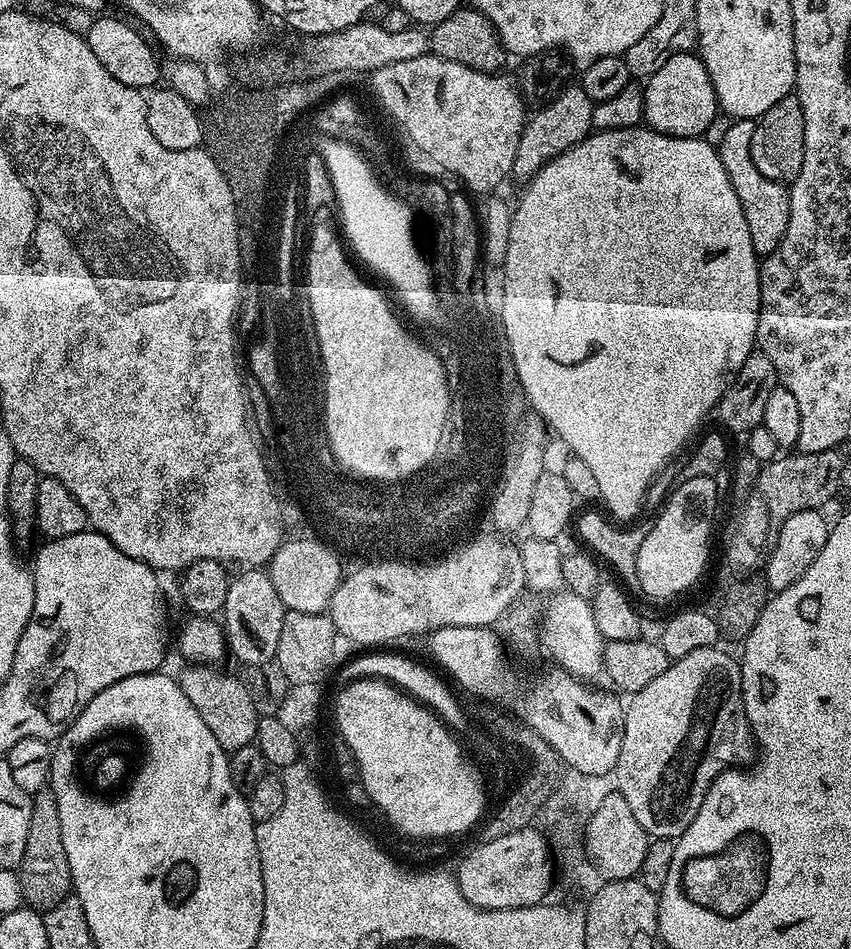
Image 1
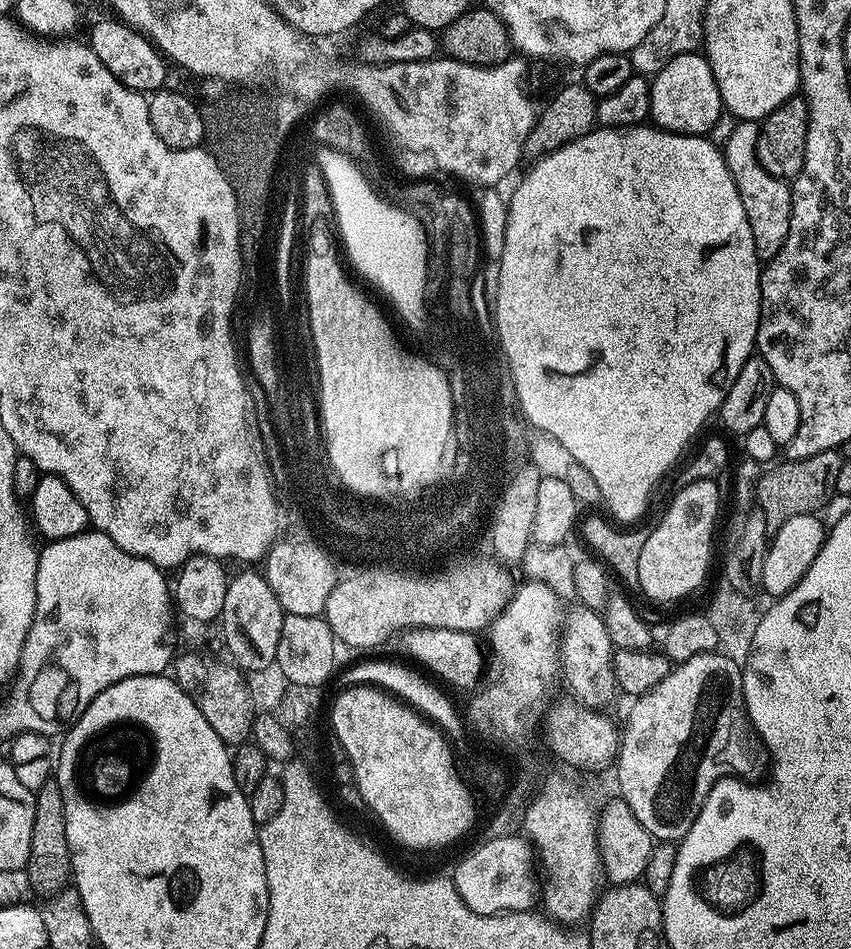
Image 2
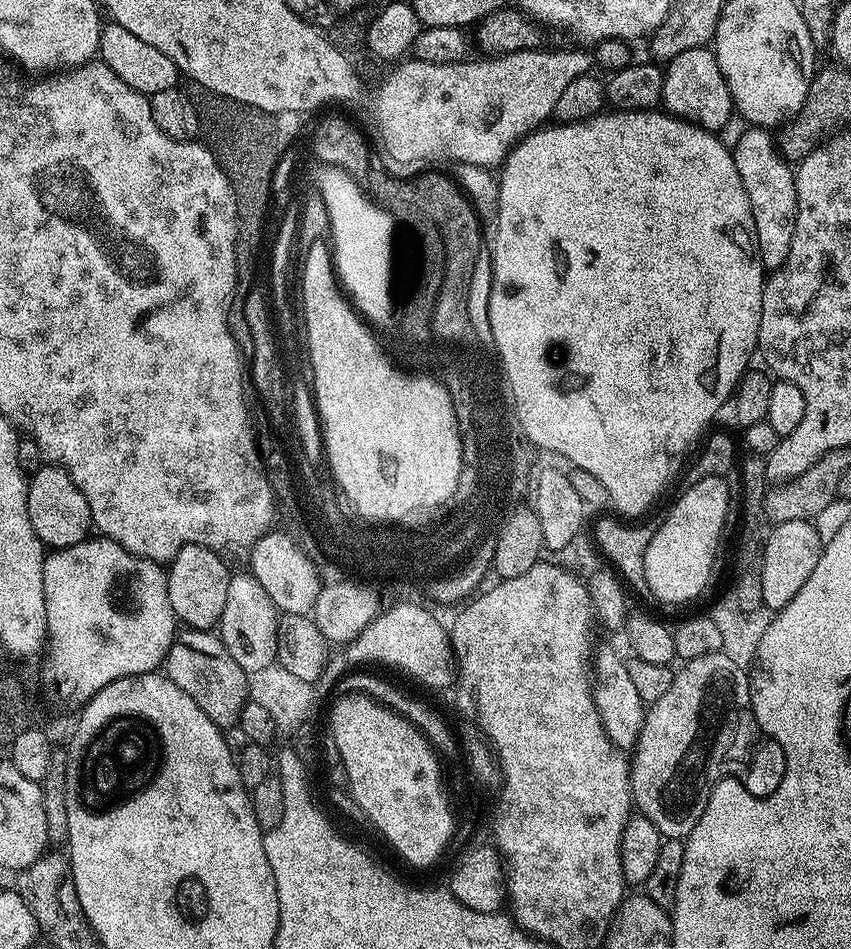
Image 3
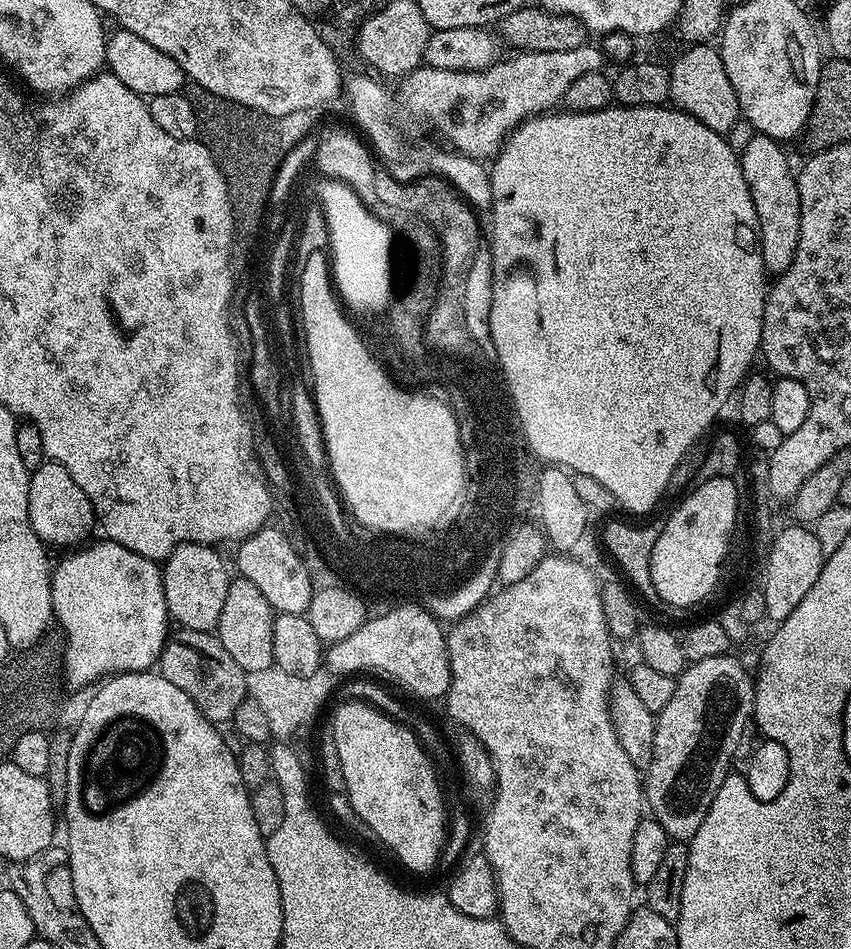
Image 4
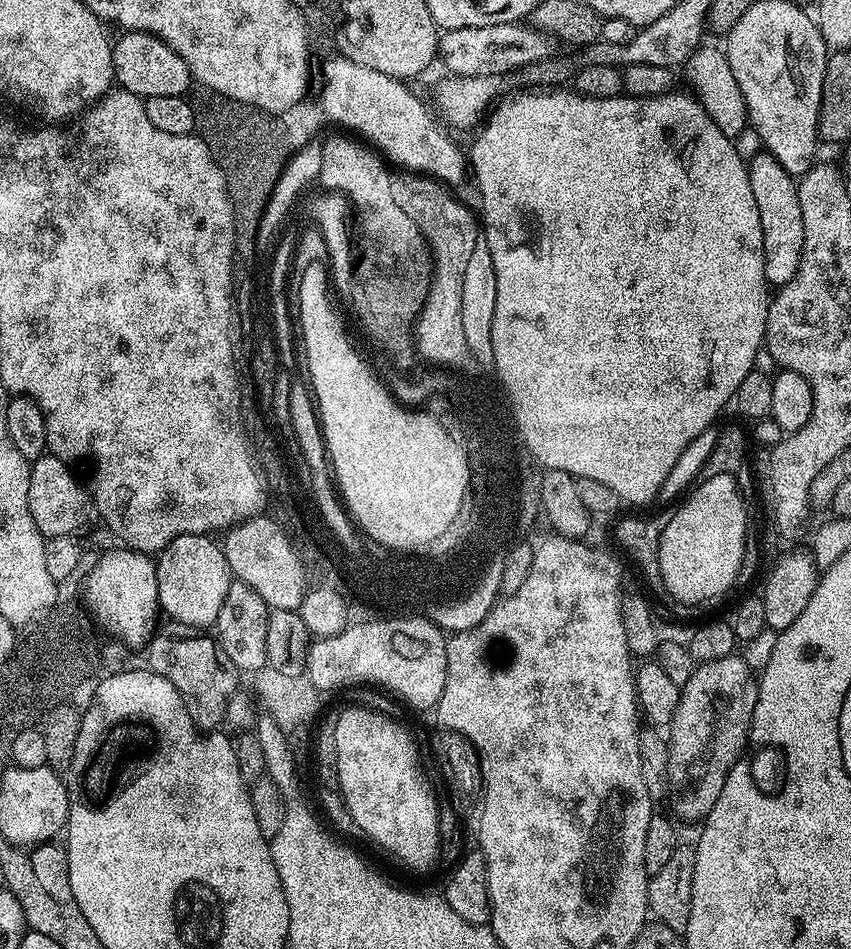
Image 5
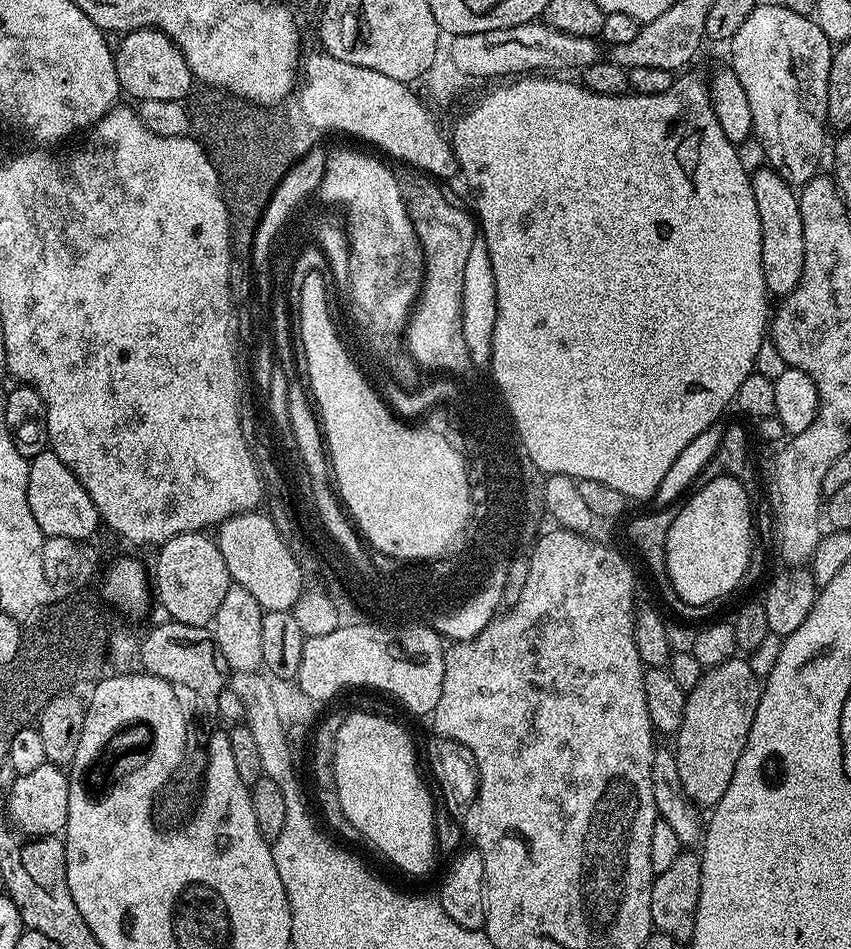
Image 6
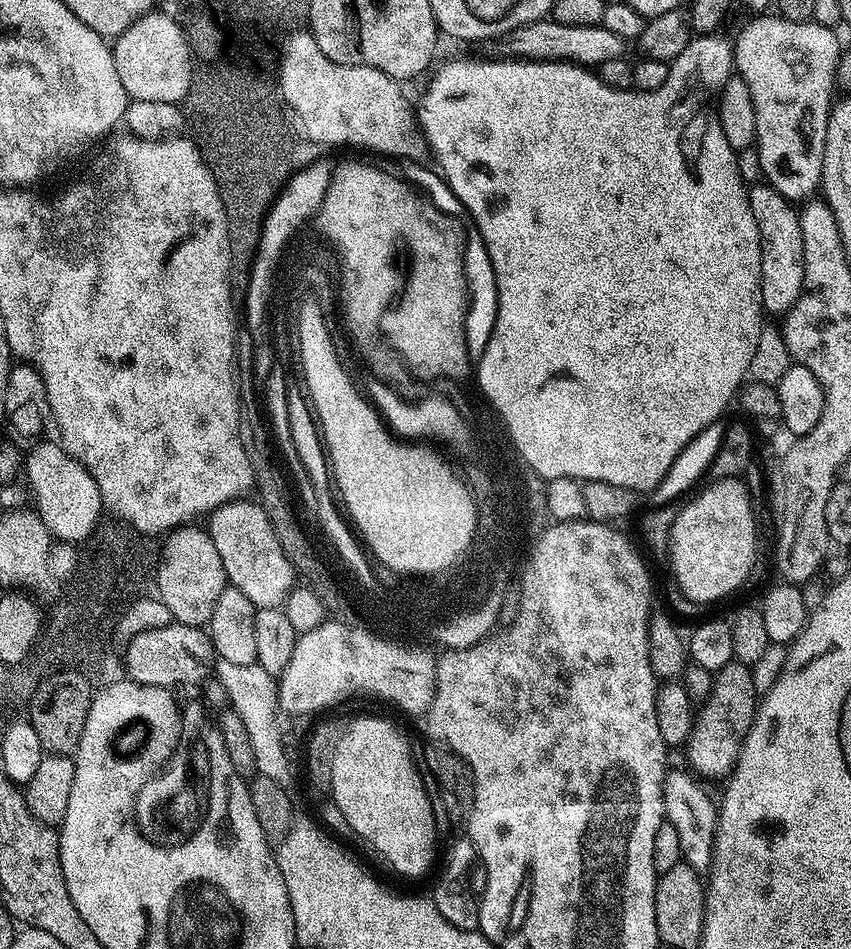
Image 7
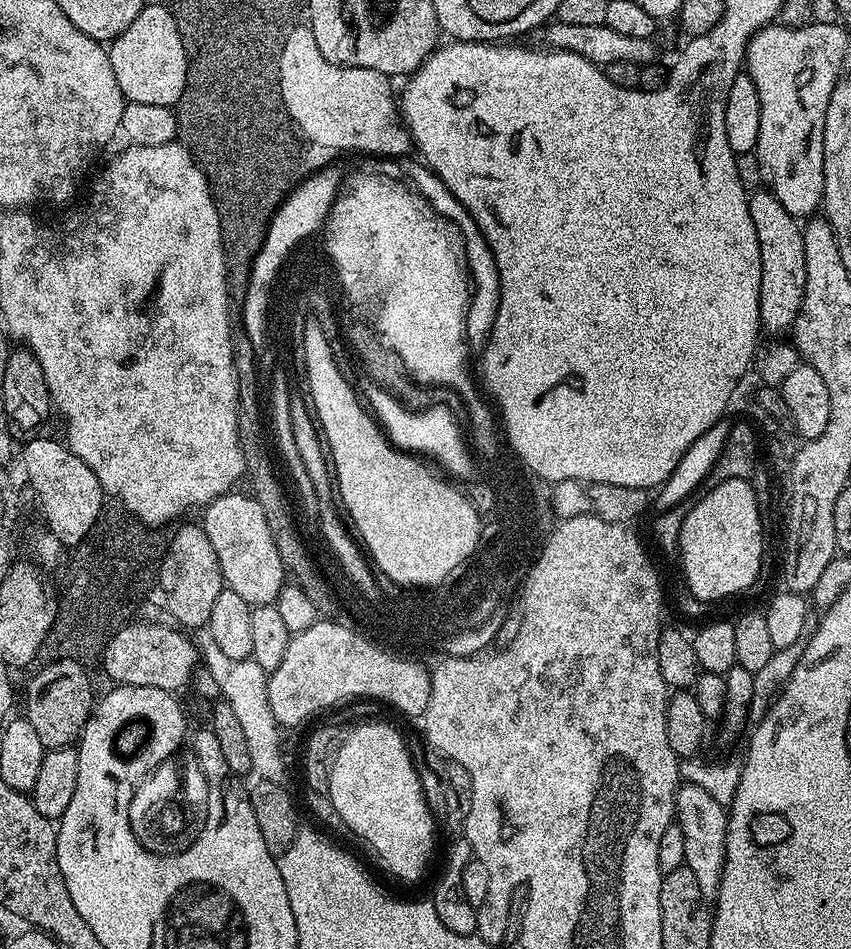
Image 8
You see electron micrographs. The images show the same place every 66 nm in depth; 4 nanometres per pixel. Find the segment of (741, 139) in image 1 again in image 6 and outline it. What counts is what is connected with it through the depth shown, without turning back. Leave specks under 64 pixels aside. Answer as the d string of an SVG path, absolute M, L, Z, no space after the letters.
M770 167L760 168L751 173L751 177L754 203L758 205L758 222L762 222L762 274L769 293L783 298L794 290L794 286L798 286L798 278L802 278L806 242L802 234L800 197L797 189Z

